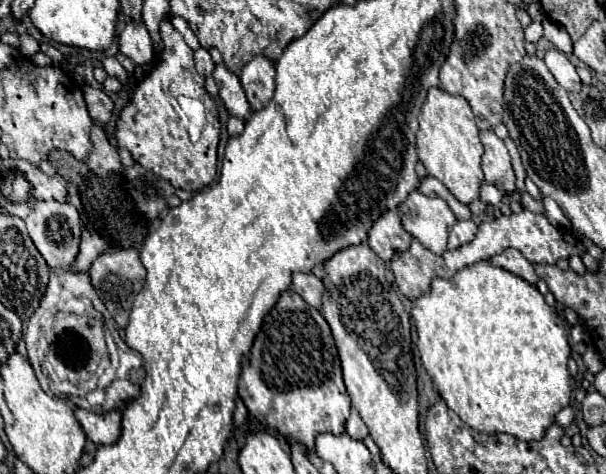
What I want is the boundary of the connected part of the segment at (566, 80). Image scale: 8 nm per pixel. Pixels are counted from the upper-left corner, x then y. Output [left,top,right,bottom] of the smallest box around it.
[544,48,582,92]

